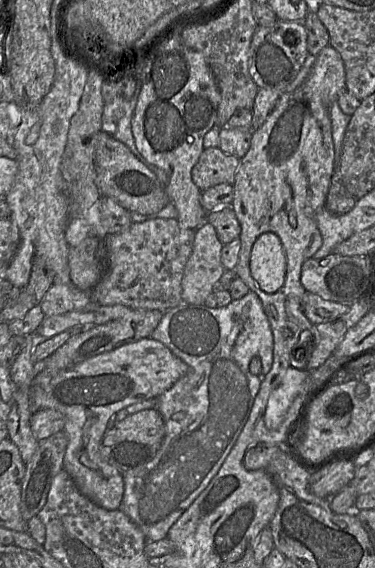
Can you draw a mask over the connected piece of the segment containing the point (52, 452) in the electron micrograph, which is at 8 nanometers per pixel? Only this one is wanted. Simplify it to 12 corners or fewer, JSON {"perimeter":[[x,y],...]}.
{"perimeter":[[68,436],[38,442],[26,463],[20,510],[26,532],[43,545],[37,517],[54,477],[64,469]]}

